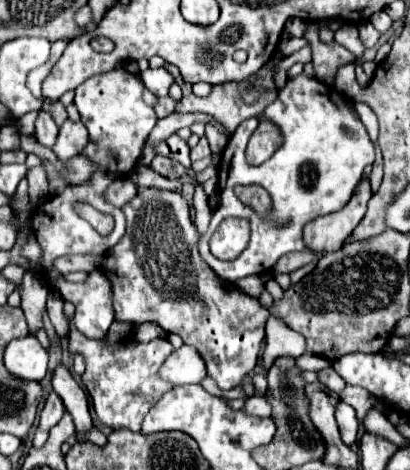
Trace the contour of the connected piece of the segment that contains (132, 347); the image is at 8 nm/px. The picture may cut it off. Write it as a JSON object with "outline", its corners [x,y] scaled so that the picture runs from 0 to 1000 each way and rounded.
{"outline":[[[171,677],[171,715],[166,745],[176,757],[195,753],[210,774],[210,791],[200,796],[200,817],[224,843],[229,872],[239,894],[273,915],[346,915],[346,894],[361,872],[424,821],[390,804],[390,779],[424,749],[424,736],[405,719],[380,719],[361,732],[337,732],[327,723],[288,723],[283,732],[259,736],[254,719],[224,723],[190,706],[180,694],[180,677]]]}

